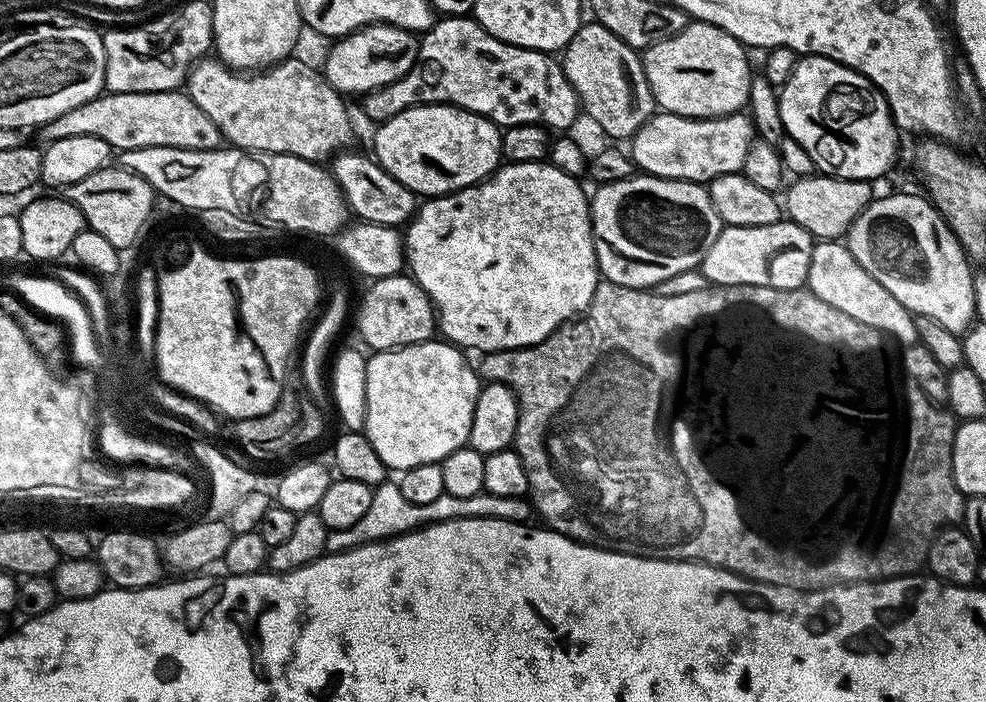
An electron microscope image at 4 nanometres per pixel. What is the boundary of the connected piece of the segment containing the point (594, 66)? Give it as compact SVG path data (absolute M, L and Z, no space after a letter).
M581 23L574 38L562 49L562 67L580 99L583 115L588 115L606 135L613 136L616 139L613 141L627 141L657 111L656 99L646 82L641 53L610 34L606 26Z

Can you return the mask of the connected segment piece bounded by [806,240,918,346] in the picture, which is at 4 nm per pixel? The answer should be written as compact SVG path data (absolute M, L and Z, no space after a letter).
M822 240L813 243L808 270L809 292L822 298L822 302L830 302L834 310L842 310L842 314L850 314L854 322L862 322L874 330L884 333L885 337L901 340L901 345L917 343L916 316L881 286L862 266L858 266L858 258L850 254L847 243L840 240Z

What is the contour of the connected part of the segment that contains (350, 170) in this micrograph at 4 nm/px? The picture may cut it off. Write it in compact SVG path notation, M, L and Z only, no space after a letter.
M352 151L338 152L330 160L332 177L338 182L351 215L365 224L381 224L391 228L407 225L415 216L418 207L416 193L402 186L402 182L398 182L398 178L394 178L385 168L377 164L371 155L363 156L360 152Z

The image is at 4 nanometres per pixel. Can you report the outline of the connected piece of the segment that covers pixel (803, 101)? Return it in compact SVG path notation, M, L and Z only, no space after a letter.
M800 56L794 66L794 74L779 89L778 95L785 133L792 136L806 154L810 154L817 173L876 182L879 176L891 170L902 136L892 121L888 100L861 72L825 56Z

